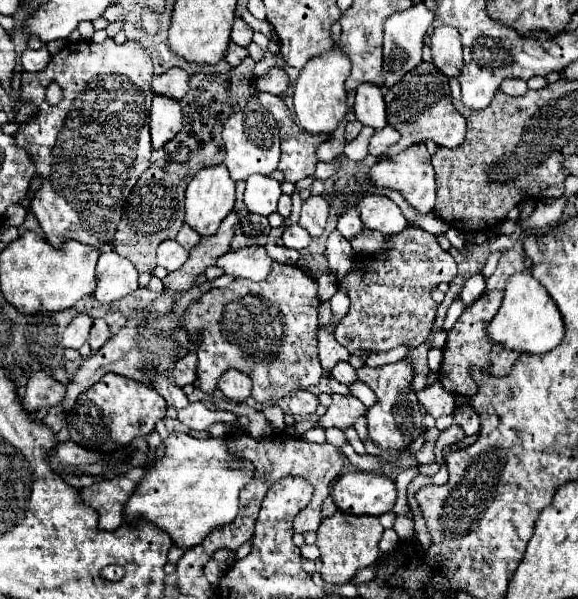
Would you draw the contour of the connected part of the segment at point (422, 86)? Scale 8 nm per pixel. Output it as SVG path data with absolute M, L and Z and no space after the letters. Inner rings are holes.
M421 63L413 71L409 71L399 83L395 83L385 93L385 105L387 105L387 121L401 133L401 141L393 145L387 155L401 153L413 143L421 141L435 141L437 145L455 149L465 139L465 123L459 111L455 111L451 103L451 89L447 77L433 65L433 63Z

